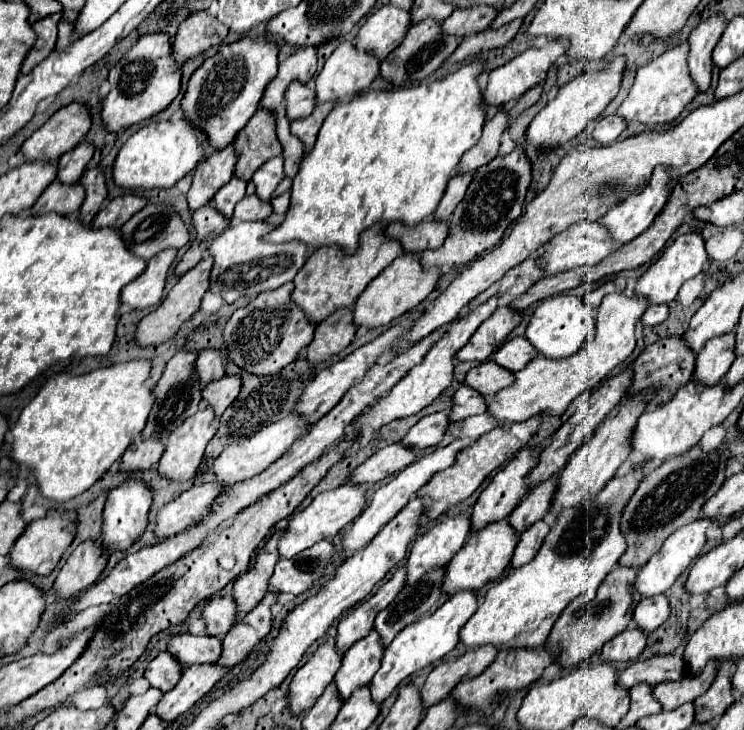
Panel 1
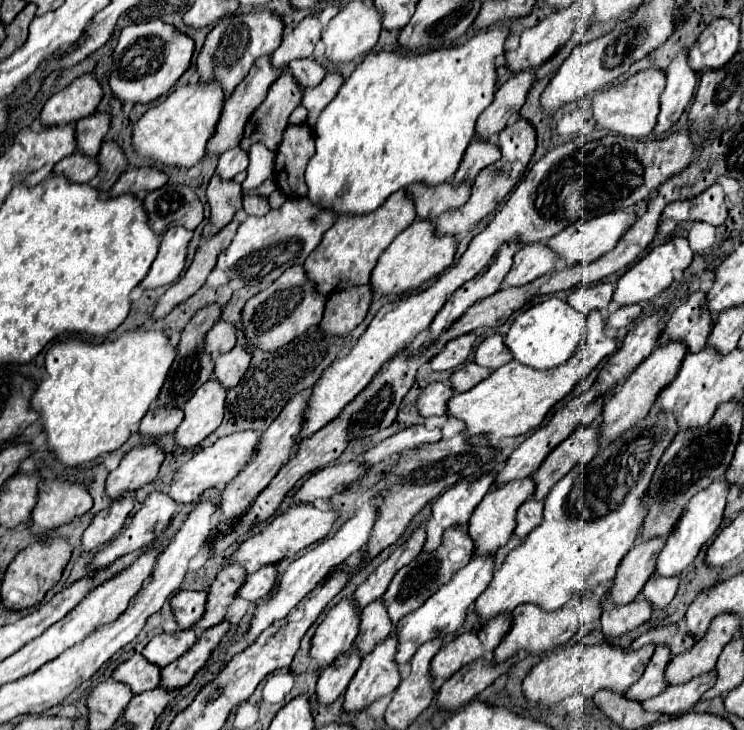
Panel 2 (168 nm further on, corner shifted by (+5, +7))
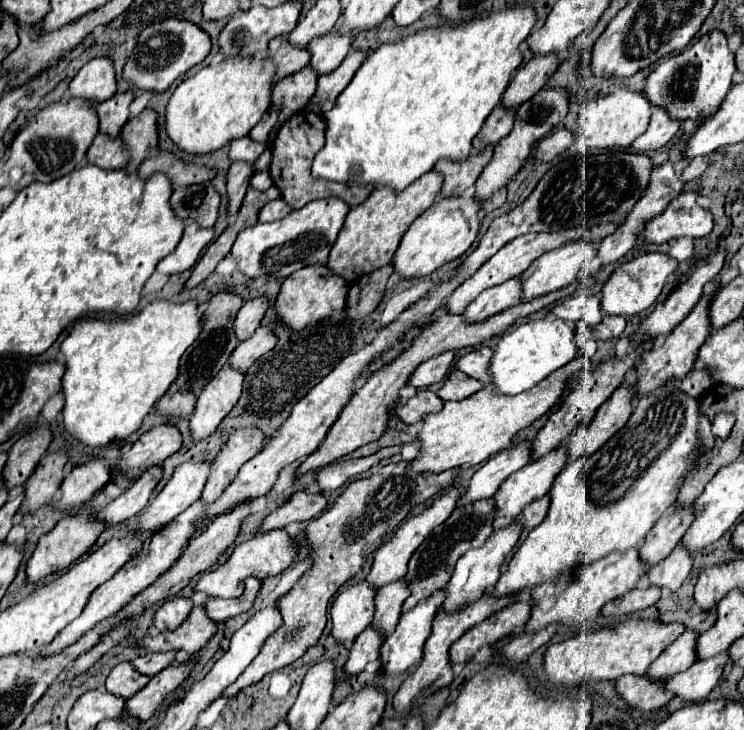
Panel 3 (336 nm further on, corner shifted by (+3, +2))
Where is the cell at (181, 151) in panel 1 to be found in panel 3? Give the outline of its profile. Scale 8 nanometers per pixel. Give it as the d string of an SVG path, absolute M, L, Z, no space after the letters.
M230 57L220 61L218 65L208 65L200 69L196 75L184 79L166 109L166 129L172 141L186 153L212 153L236 137L248 135L248 131L262 119L266 109L272 103L272 81L276 75L276 65L268 61L268 57Z

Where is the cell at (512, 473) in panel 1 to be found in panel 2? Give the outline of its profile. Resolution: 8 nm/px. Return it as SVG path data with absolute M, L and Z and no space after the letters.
M578 396L578 398L570 400L562 410L558 410L558 412L552 416L552 420L550 420L548 424L536 428L536 432L532 432L532 434L510 454L510 458L506 460L506 464L496 472L496 480L494 480L494 484L492 484L492 490L498 488L498 486L502 486L502 484L508 484L508 482L514 482L514 480L522 480L522 478L532 476L532 474L538 470L538 466L542 464L542 460L544 460L562 440L566 440L576 428L580 428L580 426L590 426L590 424L600 416L600 408L602 408L602 400L598 400L598 404L594 404L592 400L586 400L584 396Z

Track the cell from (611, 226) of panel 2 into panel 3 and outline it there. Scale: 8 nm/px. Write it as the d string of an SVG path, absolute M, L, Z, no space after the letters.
M572 241L572 245L564 245L538 257L518 279L522 283L522 301L532 301L546 293L564 289L572 281L582 265L588 265L596 259L596 245L588 245L586 241Z

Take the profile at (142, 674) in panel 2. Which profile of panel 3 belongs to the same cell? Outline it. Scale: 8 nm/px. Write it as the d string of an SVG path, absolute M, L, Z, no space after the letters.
M124 661L124 663L118 663L108 679L106 679L106 691L112 693L112 695L122 695L124 699L132 697L134 693L138 693L142 687L146 687L146 683L150 681L150 677L144 677L140 673L136 673L136 669L132 669L132 663Z

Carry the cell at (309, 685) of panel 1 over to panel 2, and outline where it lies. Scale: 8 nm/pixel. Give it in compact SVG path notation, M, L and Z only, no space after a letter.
M340 600L322 620L318 626L312 646L310 646L310 660L316 672L322 672L330 662L334 662L340 654L352 648L354 638L358 634L360 616L356 614L350 600Z

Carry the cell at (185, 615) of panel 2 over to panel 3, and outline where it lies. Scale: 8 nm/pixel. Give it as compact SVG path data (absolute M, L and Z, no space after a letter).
M174 597L168 599L152 617L152 623L158 631L172 631L176 627L180 627L184 623L184 617L188 617L188 613L192 611L194 603L192 599L186 597Z

